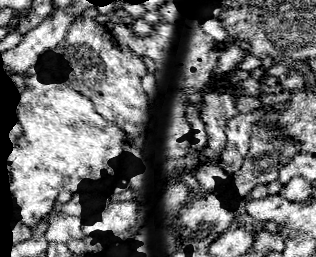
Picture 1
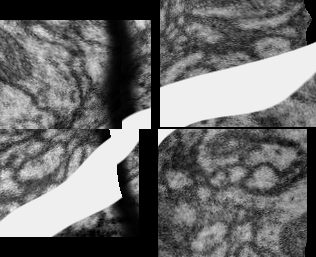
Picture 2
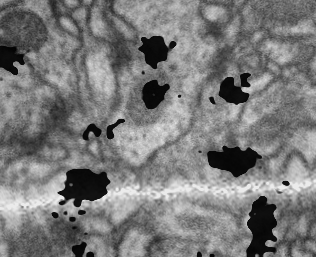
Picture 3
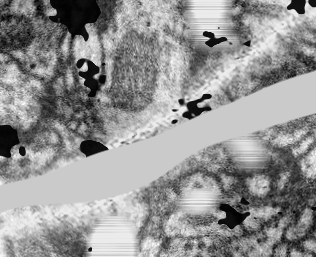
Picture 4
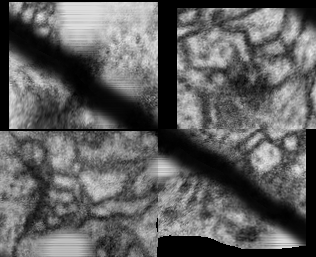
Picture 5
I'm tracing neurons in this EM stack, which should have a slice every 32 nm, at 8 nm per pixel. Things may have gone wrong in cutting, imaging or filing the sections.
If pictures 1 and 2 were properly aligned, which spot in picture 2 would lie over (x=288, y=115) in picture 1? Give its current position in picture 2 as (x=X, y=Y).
(x=205, y=63)

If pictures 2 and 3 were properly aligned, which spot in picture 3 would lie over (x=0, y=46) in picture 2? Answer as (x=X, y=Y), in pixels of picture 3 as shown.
(x=27, y=27)

